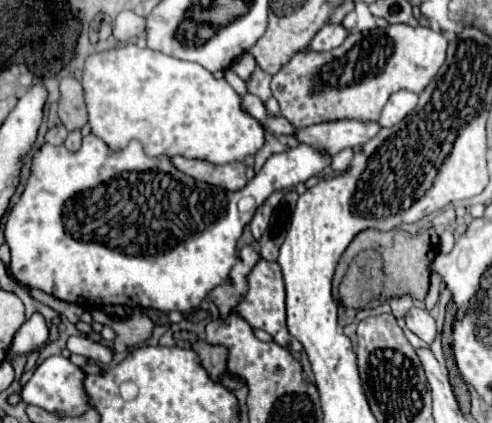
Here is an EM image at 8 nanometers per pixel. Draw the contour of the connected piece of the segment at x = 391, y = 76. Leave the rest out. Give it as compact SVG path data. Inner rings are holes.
M390 24L390 26L386 26L386 28L376 28L376 30L370 30L370 32L350 32L348 38L346 38L338 48L334 48L334 50L330 50L330 52L312 52L312 54L306 54L304 50L298 52L278 74L272 76L272 94L274 94L274 98L276 98L278 104L280 104L280 114L282 114L288 122L292 122L292 126L296 126L296 128L314 126L314 124L332 122L332 120L364 120L364 122L366 122L366 120L374 120L374 122L378 122L380 112L382 112L386 100L390 98L390 94L398 92L398 90L410 90L410 92L420 94L420 92L428 86L428 82L436 76L436 72L438 72L440 66L444 64L446 46L448 46L448 42L446 42L446 38L444 38L440 32L434 32L432 28L424 28L424 26L414 26L414 28L412 28L412 26L408 26L408 24Z

